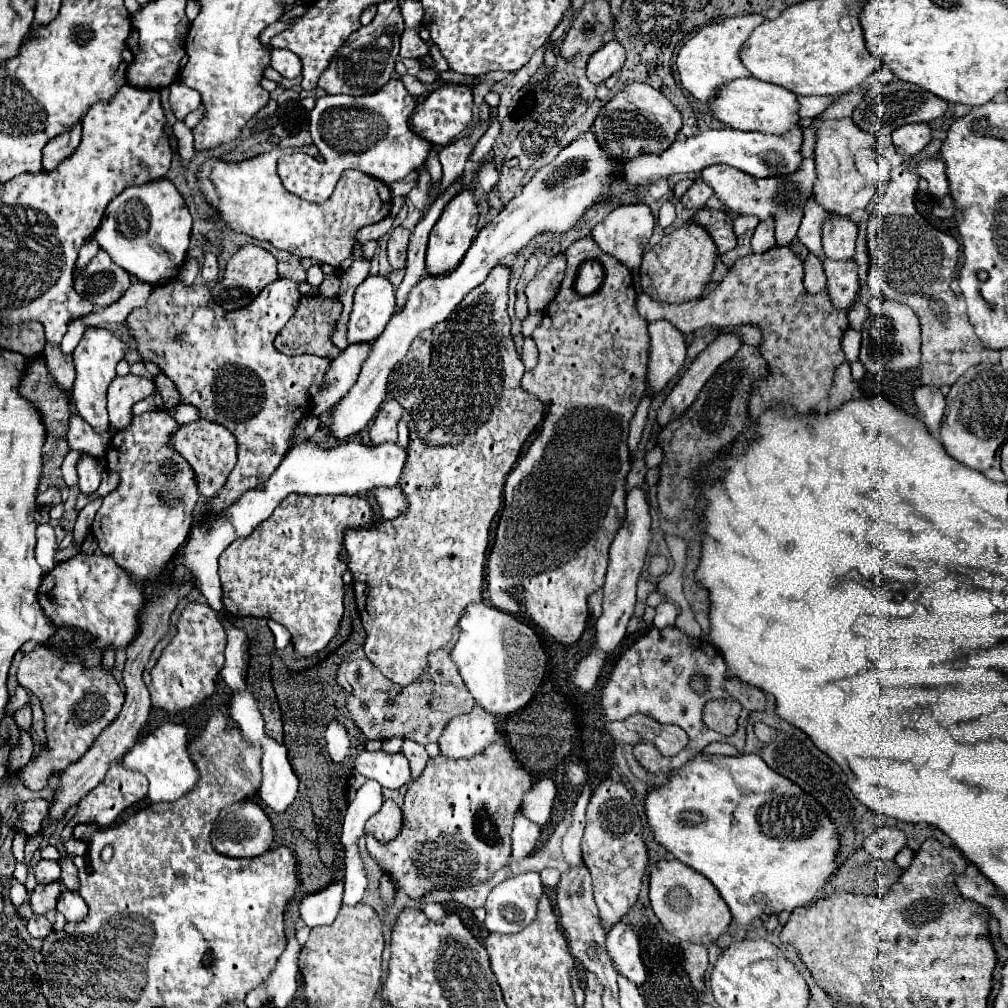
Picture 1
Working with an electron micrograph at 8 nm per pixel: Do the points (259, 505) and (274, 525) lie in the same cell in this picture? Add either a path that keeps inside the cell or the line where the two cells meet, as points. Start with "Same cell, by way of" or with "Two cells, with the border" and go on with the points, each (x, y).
Two cells, with the border (249, 537), (251, 532), (254, 532), (259, 524), (262, 524), (269, 518), (275, 511), (275, 508), (282, 504), (284, 499), (287, 499), (287, 496)

